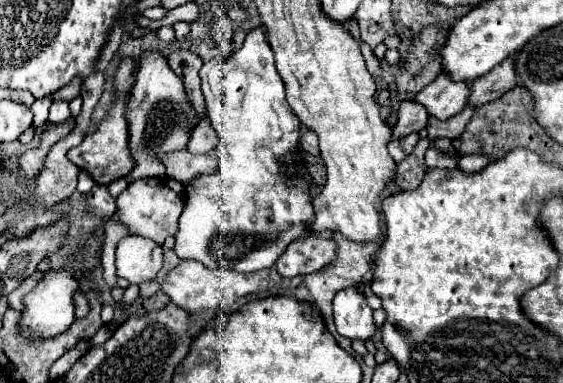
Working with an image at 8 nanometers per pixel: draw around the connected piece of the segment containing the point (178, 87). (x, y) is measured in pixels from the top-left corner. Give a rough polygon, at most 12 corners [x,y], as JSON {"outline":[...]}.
{"outline":[[142,57],[126,121],[130,179],[162,177],[198,123],[182,79]]}

